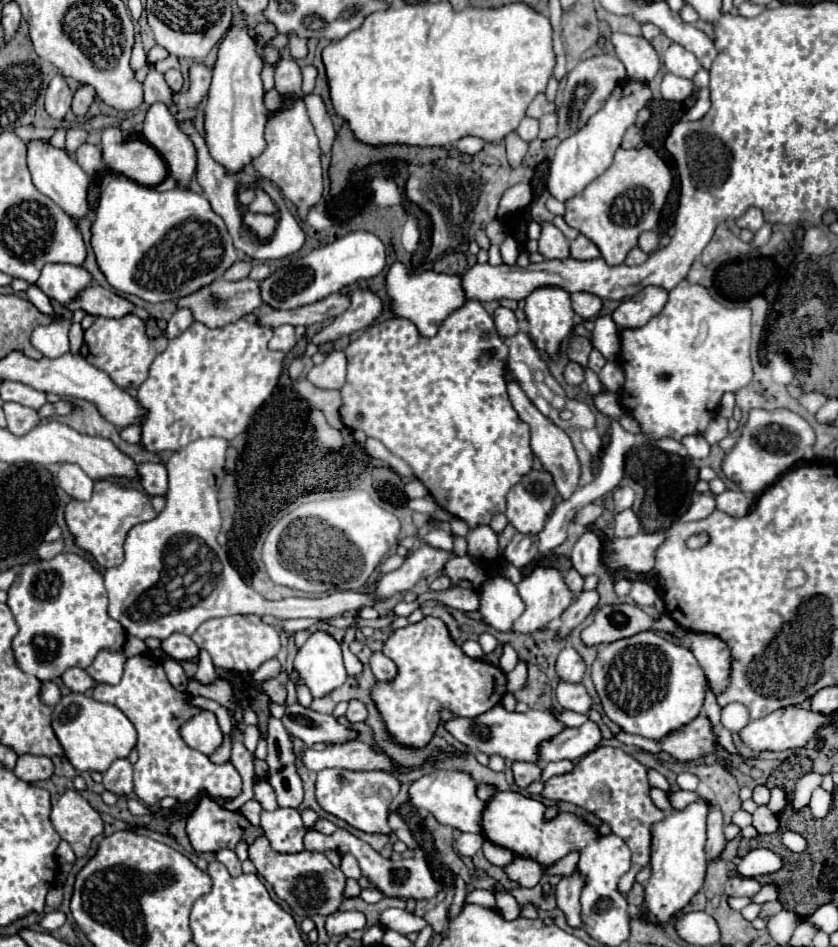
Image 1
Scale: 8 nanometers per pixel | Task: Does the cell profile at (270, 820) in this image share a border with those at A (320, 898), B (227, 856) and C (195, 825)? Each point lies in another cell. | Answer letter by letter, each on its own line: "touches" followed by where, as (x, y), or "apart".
A: touches (280, 851)
B: apart
C: touches (262, 828)

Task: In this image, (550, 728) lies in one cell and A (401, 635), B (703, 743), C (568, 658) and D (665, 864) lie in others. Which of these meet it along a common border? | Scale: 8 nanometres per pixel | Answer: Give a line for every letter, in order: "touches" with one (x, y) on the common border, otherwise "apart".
A: touches (479, 714)
B: apart
C: apart
D: apart

